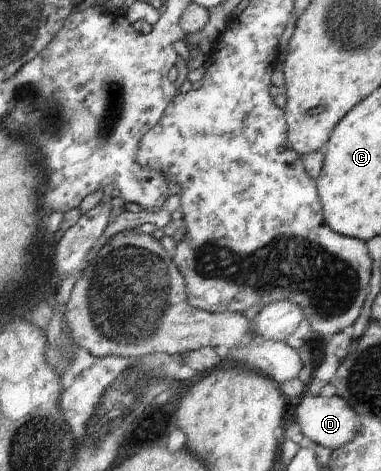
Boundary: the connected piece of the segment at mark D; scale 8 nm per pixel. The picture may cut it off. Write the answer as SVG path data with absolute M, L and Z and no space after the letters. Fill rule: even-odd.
M335 394L330 397L301 395L298 404L293 405L292 413L294 423L298 425L299 431L306 437L307 442L312 445L323 445L329 449L335 449L347 442L358 432L359 418L357 414Z

